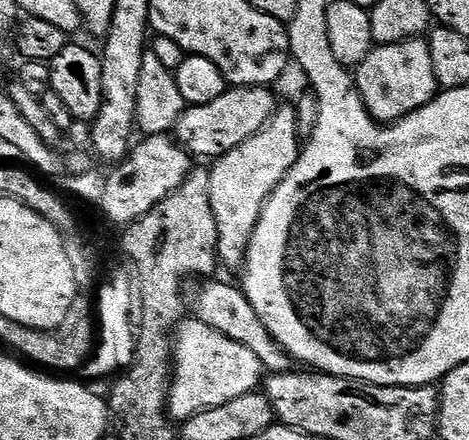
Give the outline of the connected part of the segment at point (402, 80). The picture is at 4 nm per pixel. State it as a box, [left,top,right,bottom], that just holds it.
[356,37,440,124]

